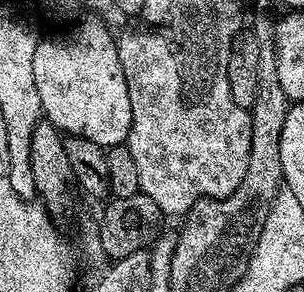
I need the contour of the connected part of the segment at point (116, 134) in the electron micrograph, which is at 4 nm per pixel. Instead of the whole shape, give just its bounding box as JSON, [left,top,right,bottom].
[35,21,131,147]

